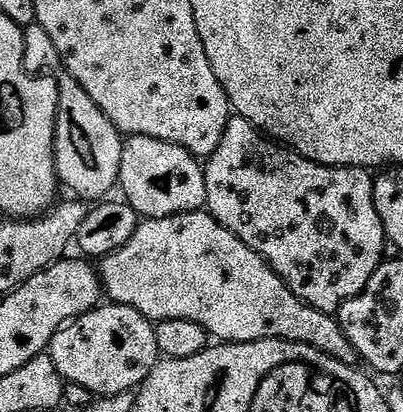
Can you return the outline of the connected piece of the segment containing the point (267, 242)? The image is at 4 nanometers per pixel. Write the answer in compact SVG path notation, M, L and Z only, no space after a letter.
M232 116L229 124L225 128L225 134L221 136L221 144L217 144L217 152L213 152L210 158L206 159L203 175L205 176L205 192L207 193L206 213L213 215L219 223L233 236L237 236L253 252L257 252L261 257L266 258L267 262L285 280L285 284L297 297L305 304L317 308L321 312L332 316L338 315L339 307L345 305L351 298L355 298L365 288L365 284L377 272L377 268L385 261L383 246L387 242L387 233L383 230L381 216L375 207L375 184L370 174L361 166L321 166L318 162L310 162L308 158L302 158L294 150L270 139L262 133L249 120L238 116Z

